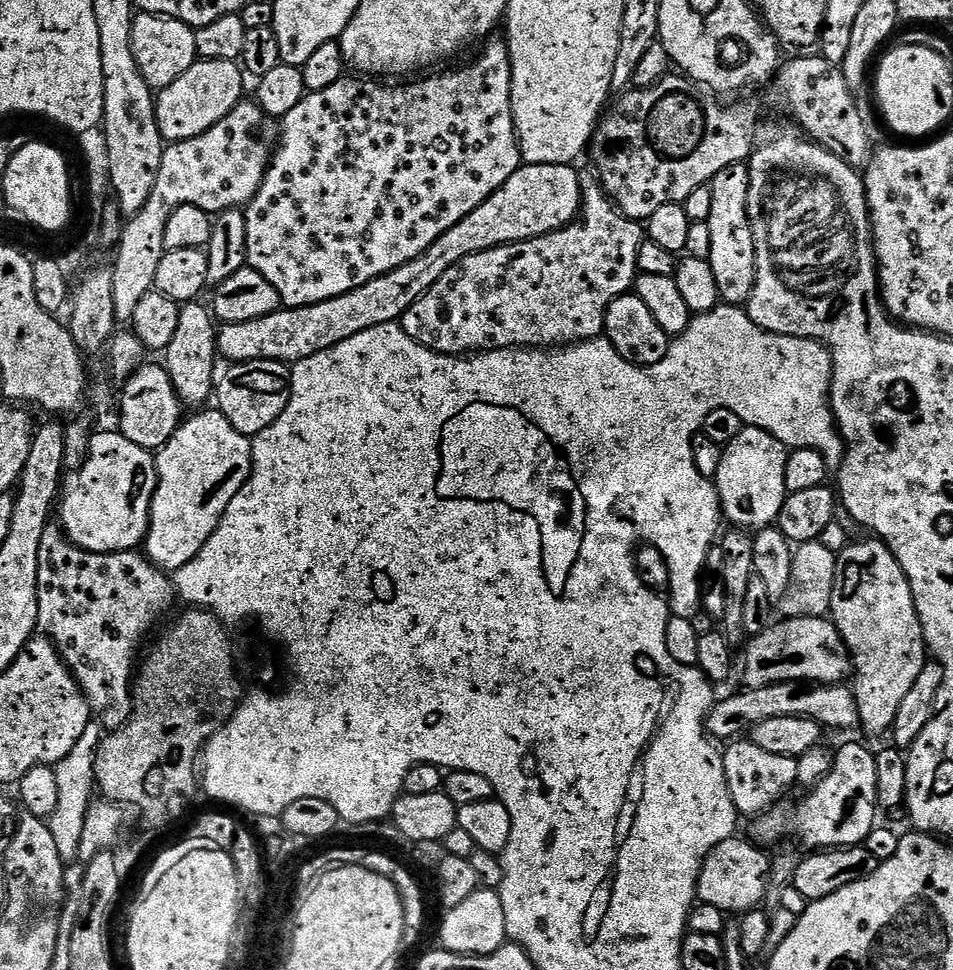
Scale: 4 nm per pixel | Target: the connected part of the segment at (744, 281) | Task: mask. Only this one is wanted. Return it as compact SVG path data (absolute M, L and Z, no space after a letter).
M735 164L712 179L713 205L706 221L712 239L708 265L714 270L720 299L728 306L747 305L756 285L756 251L754 234L748 221L748 169Z

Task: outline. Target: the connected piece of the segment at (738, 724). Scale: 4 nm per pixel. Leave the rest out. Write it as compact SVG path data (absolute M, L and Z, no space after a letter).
M791 680L767 684L761 688L746 688L736 690L733 696L725 700L717 699L708 712L706 732L713 741L731 741L739 732L747 733L758 722L766 718L794 718L805 716L808 720L818 722L828 728L856 728L860 723L856 694L851 687L844 684L814 684L805 686L803 683Z

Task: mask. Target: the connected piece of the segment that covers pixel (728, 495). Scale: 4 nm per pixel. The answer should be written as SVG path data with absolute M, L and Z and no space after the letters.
M746 426L742 430L742 434L738 434L738 438L734 438L734 442L723 445L721 454L720 454L720 465L716 471L714 477L714 483L716 485L716 492L720 496L720 506L722 509L722 516L725 521L728 520L729 525L735 526L740 530L761 530L763 528L775 525L779 518L779 512L783 508L785 497L788 496L788 491L786 490L786 462L788 461L789 449L784 447L784 443L780 441L779 435L775 431L767 432L764 428L752 428L752 426Z

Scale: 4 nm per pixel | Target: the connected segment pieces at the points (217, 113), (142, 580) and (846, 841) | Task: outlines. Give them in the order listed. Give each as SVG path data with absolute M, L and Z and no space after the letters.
M197 59L196 63L182 74L182 78L174 78L170 86L159 89L155 93L156 117L158 130L168 144L176 144L180 140L198 138L198 134L206 134L210 126L222 122L234 106L238 106L245 99L245 73L241 65L235 60L222 62L221 60Z
M49 523L46 534L42 534L42 546L38 549L38 628L47 639L51 640L60 657L64 659L64 664L71 672L72 677L80 686L80 691L88 698L88 703L97 713L100 712L106 719L112 723L112 726L119 726L124 723L130 712L130 685L134 680L134 670L132 672L132 663L136 660L136 647L144 640L144 635L167 614L172 608L172 600L177 599L174 580L171 575L163 568L157 568L147 555L139 551L131 552L87 552L82 550L76 544L73 544L67 536L64 535L64 529L59 523Z
M844 744L835 753L828 775L821 776L815 788L792 812L792 832L804 850L855 848L877 827L875 755L860 744Z

